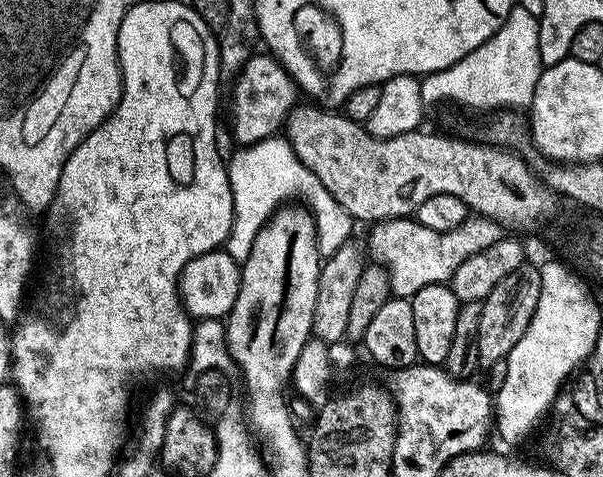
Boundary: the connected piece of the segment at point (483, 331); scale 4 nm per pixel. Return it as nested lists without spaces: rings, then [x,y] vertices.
[[[525,264],[514,268],[506,280],[498,280],[498,284],[482,302],[482,317],[478,324],[478,356],[480,366],[491,368],[502,360],[507,360],[514,344],[526,336],[526,328],[530,328],[530,320],[534,316],[534,308],[538,308],[538,296],[542,296],[542,276],[540,266]]]

